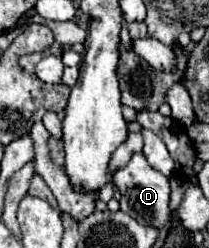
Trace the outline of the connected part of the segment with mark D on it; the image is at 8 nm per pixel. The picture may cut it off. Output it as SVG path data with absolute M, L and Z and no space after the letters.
M141 152L133 154L125 168L113 172L113 184L121 192L121 210L137 222L161 228L169 220L169 180L153 170Z

